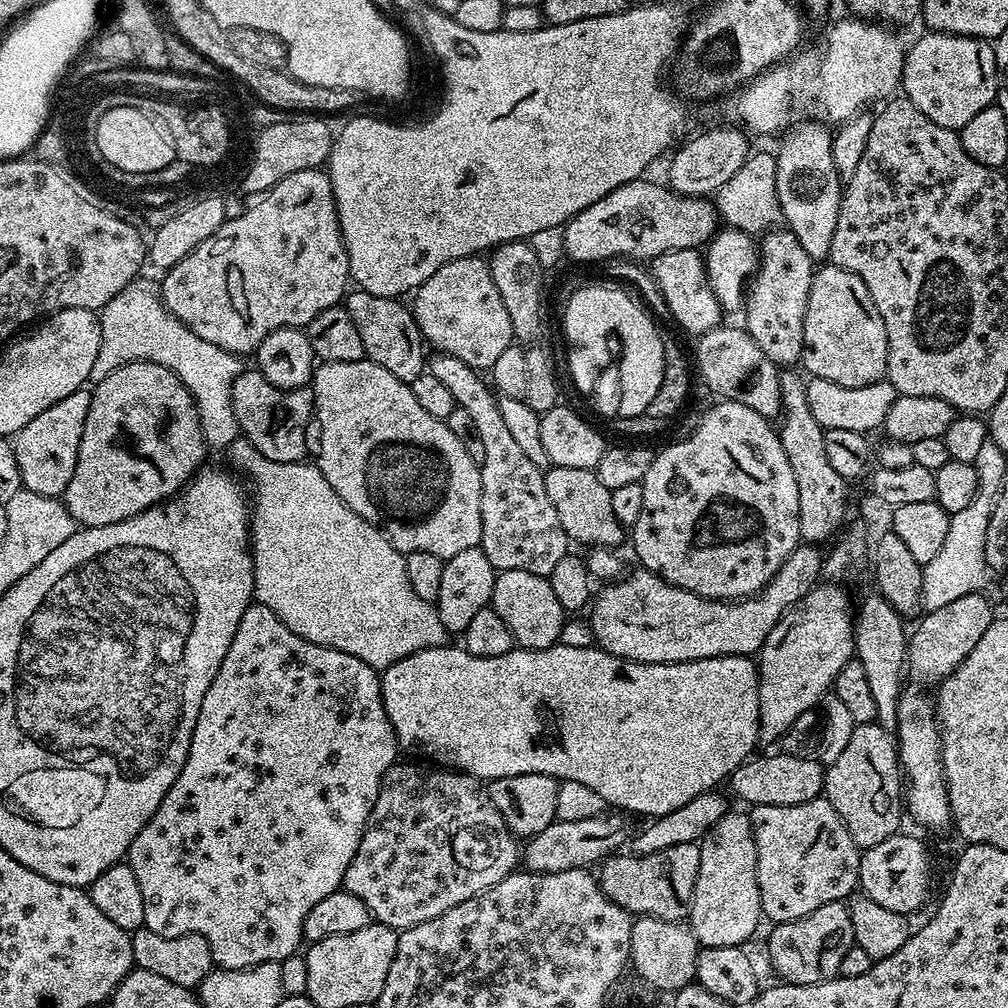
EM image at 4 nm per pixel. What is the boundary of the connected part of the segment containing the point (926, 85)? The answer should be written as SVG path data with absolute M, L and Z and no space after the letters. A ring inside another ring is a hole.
M925 31L925 36L920 36L913 42L904 54L904 74L902 77L902 92L907 100L914 102L914 106L918 106L918 110L922 110L922 114L926 114L926 118L930 118L930 122L938 122L938 126L946 126L953 130L959 130L962 126L966 126L966 122L970 122L970 118L974 118L974 114L978 114L978 110L986 110L993 107L996 100L996 89L998 87L998 73L996 71L996 50L989 41L979 40L973 36L955 36L949 32Z

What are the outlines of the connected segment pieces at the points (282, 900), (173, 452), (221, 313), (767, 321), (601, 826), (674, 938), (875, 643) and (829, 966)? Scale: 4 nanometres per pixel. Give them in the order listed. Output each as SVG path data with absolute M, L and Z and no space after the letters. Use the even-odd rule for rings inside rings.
M253 602L248 605L246 614L242 614L238 622L234 642L230 642L230 650L226 650L226 658L222 658L222 666L218 666L218 674L214 674L206 698L202 698L202 710L198 710L198 722L190 738L186 762L150 822L142 826L128 848L126 862L134 870L134 878L138 878L138 887L142 890L145 928L166 938L178 938L191 932L202 934L202 938L210 942L212 962L217 968L238 970L297 955L299 948L296 947L304 940L306 914L310 914L322 898L334 894L343 885L346 870L358 854L364 827L384 776L398 760L398 741L382 702L380 677L377 669L362 662L362 658L354 658L354 654L298 638L298 634L290 631L265 604Z
M139 360L114 370L97 384L100 385L91 389L92 401L90 402L90 410L86 414L86 426L82 430L82 442L78 446L78 462L74 466L74 478L70 478L62 497L64 505L76 520L77 525L85 528L101 528L102 526L110 526L114 522L129 520L138 514L142 514L146 509L153 508L156 504L163 504L165 500L171 500L176 493L183 492L193 477L205 467L206 443L202 422L200 421L200 411L196 408L196 400L190 394L190 390L170 369L166 366L158 366L154 362Z
M320 168L298 170L298 174L290 174L286 178L282 178L257 200L260 201L253 208L252 205L245 207L240 216L225 219L224 225L210 238L206 238L206 242L202 242L190 255L182 258L182 262L178 262L174 267L167 269L163 273L164 284L159 285L160 295L164 297L165 306L177 318L183 320L190 330L194 330L194 334L198 334L198 338L206 338L206 342L214 342L214 346L222 346L222 350L237 354L245 354L244 352L248 352L248 354L255 353L265 338L279 328L307 329L313 322L319 321L322 310L337 307L345 299L350 288L348 251L340 233L340 223L336 213L336 199L327 171Z
M787 228L773 229L763 238L758 248L760 259L744 296L744 328L769 360L780 368L788 368L803 357L806 301L814 261Z
M601 814L594 818L578 820L556 820L538 835L527 837L522 848L523 867L529 872L561 872L599 865L605 858L623 849L630 836L623 815L608 815Z
M657 916L633 919L630 934L630 964L635 975L661 994L675 994L696 978L696 936L687 923Z
M871 594L858 606L854 623L856 626L856 658L866 670L870 690L873 691L876 708L876 722L888 733L895 735L899 728L897 706L902 698L900 693L900 672L903 673L907 655L907 631L904 632L903 617L894 611L879 594Z
M835 900L826 906L818 906L814 914L806 914L806 918L791 920L785 924L775 925L768 936L768 960L777 972L779 979L786 984L816 984L833 980L840 975L842 958L846 950L854 947L854 930L850 920L850 910L847 903Z

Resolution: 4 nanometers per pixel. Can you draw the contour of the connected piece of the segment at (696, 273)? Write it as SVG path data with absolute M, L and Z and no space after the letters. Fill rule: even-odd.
M697 249L670 250L655 256L650 261L650 273L664 295L668 316L676 319L686 331L693 332L693 337L700 337L722 324L722 307L708 281L705 257Z

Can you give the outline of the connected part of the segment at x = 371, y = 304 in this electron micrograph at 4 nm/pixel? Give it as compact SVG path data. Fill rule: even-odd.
M363 290L349 291L346 307L348 317L354 326L358 326L365 357L382 366L382 370L390 370L390 374L403 384L412 385L414 378L426 370L426 341L418 330L411 307L391 296L379 296Z

